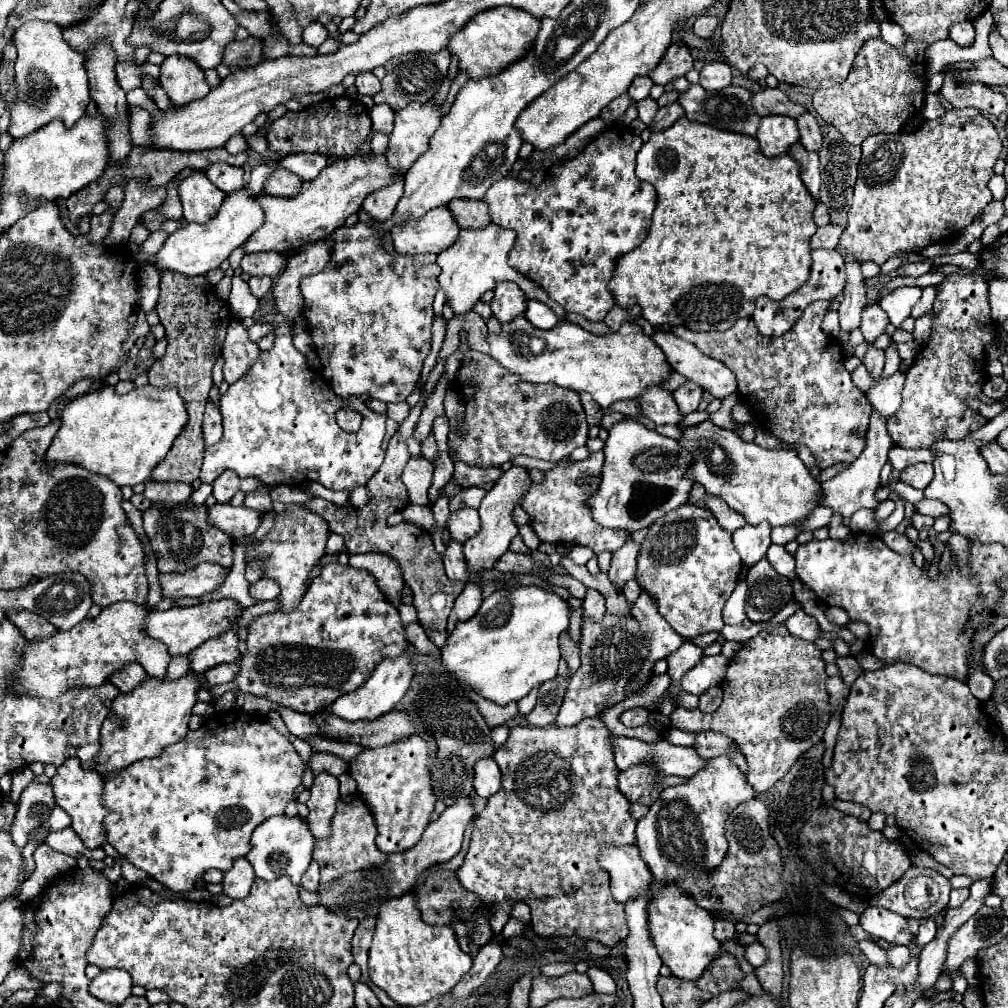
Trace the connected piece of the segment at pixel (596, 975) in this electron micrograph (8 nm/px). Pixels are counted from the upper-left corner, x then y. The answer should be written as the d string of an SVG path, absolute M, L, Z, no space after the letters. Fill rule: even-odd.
M588 968L588 978L592 980L594 992L604 992L604 994L614 994L616 992L616 982L612 980L612 976L608 972L604 972L602 968Z

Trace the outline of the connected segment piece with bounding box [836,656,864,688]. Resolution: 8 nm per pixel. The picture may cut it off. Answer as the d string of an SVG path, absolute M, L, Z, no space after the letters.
M848 656L848 658L838 658L838 668L840 668L840 672L842 672L842 680L844 680L844 684L850 688L852 686L852 682L864 672L862 670L862 666L858 664L858 660L854 658L854 656Z

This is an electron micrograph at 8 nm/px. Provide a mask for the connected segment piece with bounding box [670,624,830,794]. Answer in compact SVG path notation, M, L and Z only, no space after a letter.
M786 624L762 630L730 661L721 684L722 706L714 714L676 708L670 714L670 722L672 728L686 732L714 730L730 736L746 756L748 784L756 794L762 794L786 774L808 746L814 746L824 736L830 720L826 662L814 642L792 636Z

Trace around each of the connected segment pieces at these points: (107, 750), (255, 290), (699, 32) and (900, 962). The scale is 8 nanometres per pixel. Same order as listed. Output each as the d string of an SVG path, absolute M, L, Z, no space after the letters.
M186 674L174 682L146 678L136 686L136 690L120 694L116 702L112 702L108 718L100 728L100 752L94 762L94 770L108 778L138 760L160 756L166 746L180 742L188 732L188 720L192 716L198 690L200 680Z
M252 276L252 278L248 280L248 284L250 284L252 294L254 294L256 298L262 298L262 296L272 288L272 278L270 278L270 276Z
M700 16L700 18L696 18L696 22L692 26L694 34L700 38L706 38L706 40L712 38L716 28L718 28L718 18L714 18L714 16Z
M890 944L890 948L886 950L886 956L888 956L888 964L894 966L894 968L902 968L904 964L908 964L908 948L906 946L900 946L900 944Z

